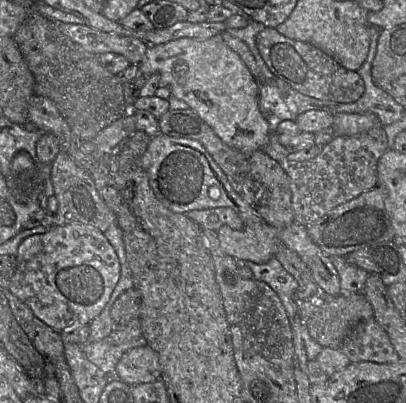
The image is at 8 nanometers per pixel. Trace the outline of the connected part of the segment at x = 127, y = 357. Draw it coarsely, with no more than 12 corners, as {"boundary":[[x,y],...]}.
{"boundary":[[149,345],[128,350],[115,376],[130,386],[161,378]]}

